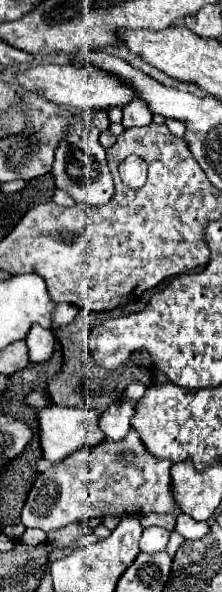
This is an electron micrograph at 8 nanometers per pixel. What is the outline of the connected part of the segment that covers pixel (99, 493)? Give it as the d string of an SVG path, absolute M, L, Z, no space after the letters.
M130 430L128 436L120 442L106 438L96 448L82 448L80 452L74 452L66 460L58 462L52 470L36 476L36 482L28 492L28 500L22 508L22 524L26 528L40 528L48 532L54 528L64 528L68 524L84 522L94 516L140 516L148 512L168 512L178 516L180 510L170 496L170 466L172 462L168 460L152 458L134 430Z

